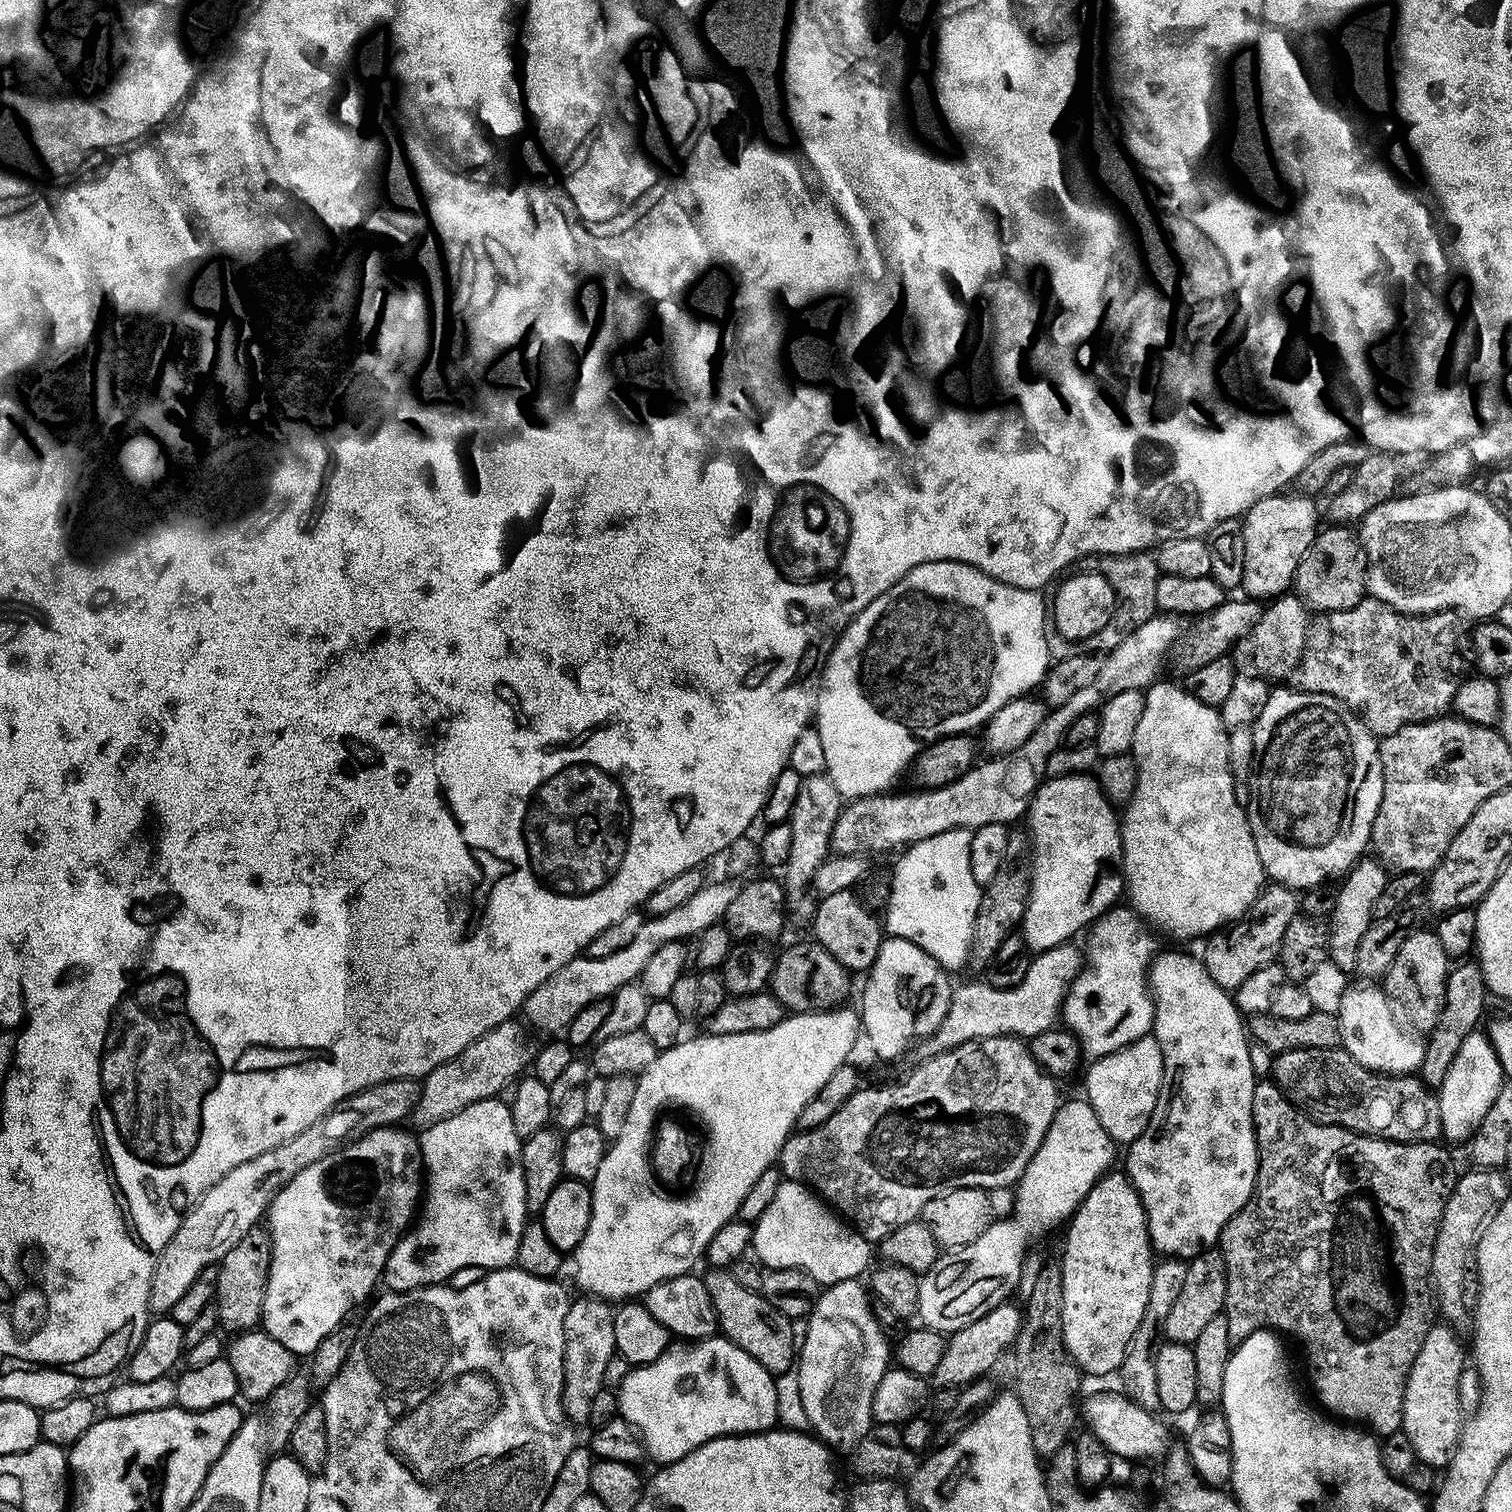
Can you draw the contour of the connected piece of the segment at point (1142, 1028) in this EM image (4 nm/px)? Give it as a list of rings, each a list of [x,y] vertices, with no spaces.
[[[1113,906],[1091,925],[1092,945],[1086,948],[1086,963],[1076,979],[1068,986],[1062,1005],[1062,1024],[1081,1045],[1086,1046],[1089,1057],[1109,1056],[1120,1048],[1145,1039],[1152,1031],[1152,998],[1148,986],[1148,969],[1158,955],[1153,933],[1146,927],[1143,916],[1131,906]]]

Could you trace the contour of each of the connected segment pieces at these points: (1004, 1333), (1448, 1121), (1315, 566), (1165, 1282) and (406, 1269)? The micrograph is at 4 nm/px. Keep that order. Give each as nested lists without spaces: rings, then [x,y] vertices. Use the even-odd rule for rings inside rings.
[[[1012,1302],[999,1304],[994,1310],[990,1310],[982,1318],[970,1322],[965,1328],[959,1328],[957,1332],[947,1337],[944,1345],[944,1353],[938,1362],[934,1373],[934,1384],[940,1388],[954,1388],[960,1390],[972,1381],[987,1377],[988,1371],[1000,1360],[1004,1351],[1011,1349],[1016,1342],[1016,1336],[1020,1333],[1022,1312],[1015,1308]]]
[[[1480,1030],[1468,1033],[1458,1046],[1443,1082],[1438,1086],[1437,1119],[1443,1134],[1452,1142],[1465,1143],[1476,1132],[1504,1081],[1501,1063],[1487,1035]]]
[[[1328,526],[1325,529],[1325,532],[1324,529],[1317,531],[1314,542],[1306,550],[1306,554],[1302,554],[1294,581],[1294,595],[1297,599],[1303,602],[1305,608],[1313,613],[1320,612],[1319,614],[1341,612],[1358,606],[1358,602],[1365,599],[1367,586],[1367,556],[1357,533],[1348,526]]]
[[[1164,1258],[1152,1269],[1152,1281],[1150,1282],[1150,1298],[1146,1302],[1146,1310],[1142,1314],[1142,1322],[1138,1330],[1128,1343],[1128,1353],[1124,1356],[1122,1373],[1124,1372],[1123,1391],[1142,1407],[1149,1410],[1160,1408],[1158,1396],[1158,1368],[1156,1358],[1156,1344],[1152,1337],[1157,1336],[1158,1330],[1163,1329],[1166,1322],[1166,1314],[1174,1307],[1174,1301],[1178,1299],[1178,1293],[1186,1282],[1187,1263],[1180,1258]]]
[[[493,1098],[474,1102],[458,1110],[458,1114],[450,1114],[450,1118],[427,1125],[421,1131],[424,1133],[419,1133],[422,1168],[426,1173],[426,1195],[415,1225],[416,1232],[415,1228],[405,1232],[384,1263],[382,1284],[385,1284],[383,1287],[387,1291],[413,1292],[416,1288],[440,1286],[463,1267],[495,1270],[515,1265],[518,1242],[530,1217],[526,1206],[524,1171],[520,1165],[522,1138],[514,1130],[511,1107],[502,1101]]]

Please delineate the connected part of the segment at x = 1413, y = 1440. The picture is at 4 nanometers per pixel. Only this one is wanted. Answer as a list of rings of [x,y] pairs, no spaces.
[[[1434,1326],[1428,1333],[1424,1335],[1424,1341],[1420,1344],[1418,1354],[1414,1358],[1414,1366],[1410,1366],[1410,1374],[1406,1378],[1406,1390],[1404,1391],[1404,1401],[1402,1401],[1402,1435],[1408,1439],[1408,1444],[1412,1447],[1412,1452],[1424,1464],[1429,1464],[1432,1468],[1447,1469],[1448,1463],[1452,1461],[1452,1455],[1456,1453],[1456,1448],[1460,1445],[1460,1430],[1462,1427],[1462,1419],[1460,1420],[1460,1375],[1464,1372],[1464,1352],[1466,1356],[1466,1348],[1459,1344],[1458,1336],[1451,1327]]]

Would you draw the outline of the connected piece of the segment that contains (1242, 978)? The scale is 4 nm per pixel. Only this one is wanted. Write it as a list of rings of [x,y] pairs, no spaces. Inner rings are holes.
[[[1278,883],[1265,887],[1252,903],[1250,916],[1253,920],[1241,918],[1231,926],[1211,933],[1203,941],[1202,959],[1210,978],[1226,990],[1240,988],[1254,970],[1262,970],[1262,966],[1273,963],[1279,957],[1286,928],[1300,911],[1301,897],[1293,889]]]

